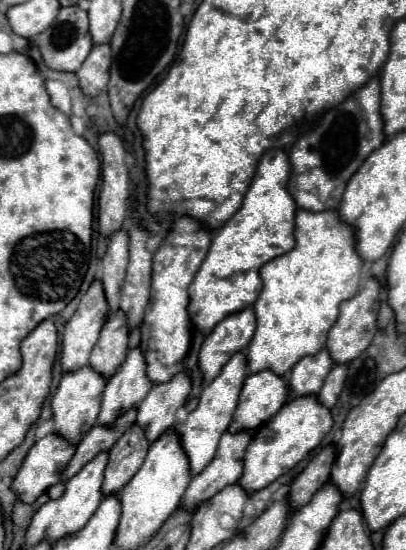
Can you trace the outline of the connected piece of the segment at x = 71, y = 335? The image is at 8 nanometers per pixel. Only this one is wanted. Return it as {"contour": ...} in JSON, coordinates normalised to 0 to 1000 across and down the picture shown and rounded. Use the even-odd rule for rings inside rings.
{"contour":[[[241,507],[222,518],[187,569],[163,587],[153,609],[153,645],[148,645],[153,678],[172,678],[217,664],[222,638],[241,620],[261,569],[266,569],[266,555],[261,555],[251,515]]]}

